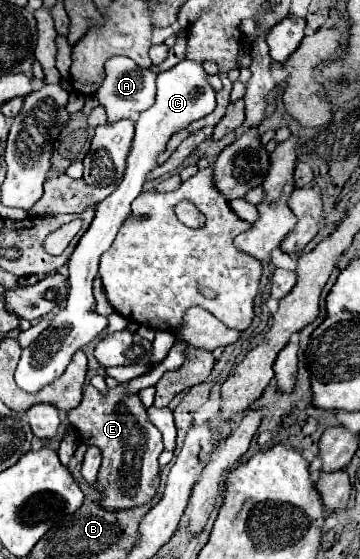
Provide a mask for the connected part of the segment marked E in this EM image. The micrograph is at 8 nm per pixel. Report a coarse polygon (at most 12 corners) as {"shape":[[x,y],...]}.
{"shape":[[124,383],[92,385],[68,413],[102,453],[108,511],[144,505],[160,485],[160,431]]}

